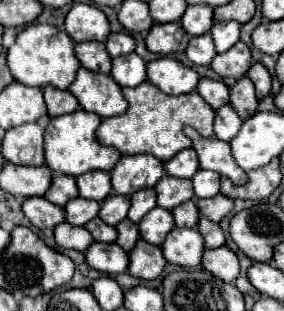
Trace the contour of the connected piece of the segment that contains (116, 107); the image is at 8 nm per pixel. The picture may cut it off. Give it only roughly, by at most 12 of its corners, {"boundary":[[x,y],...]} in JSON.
{"boundary":[[79,68],[67,90],[101,118],[127,110],[109,74]]}

